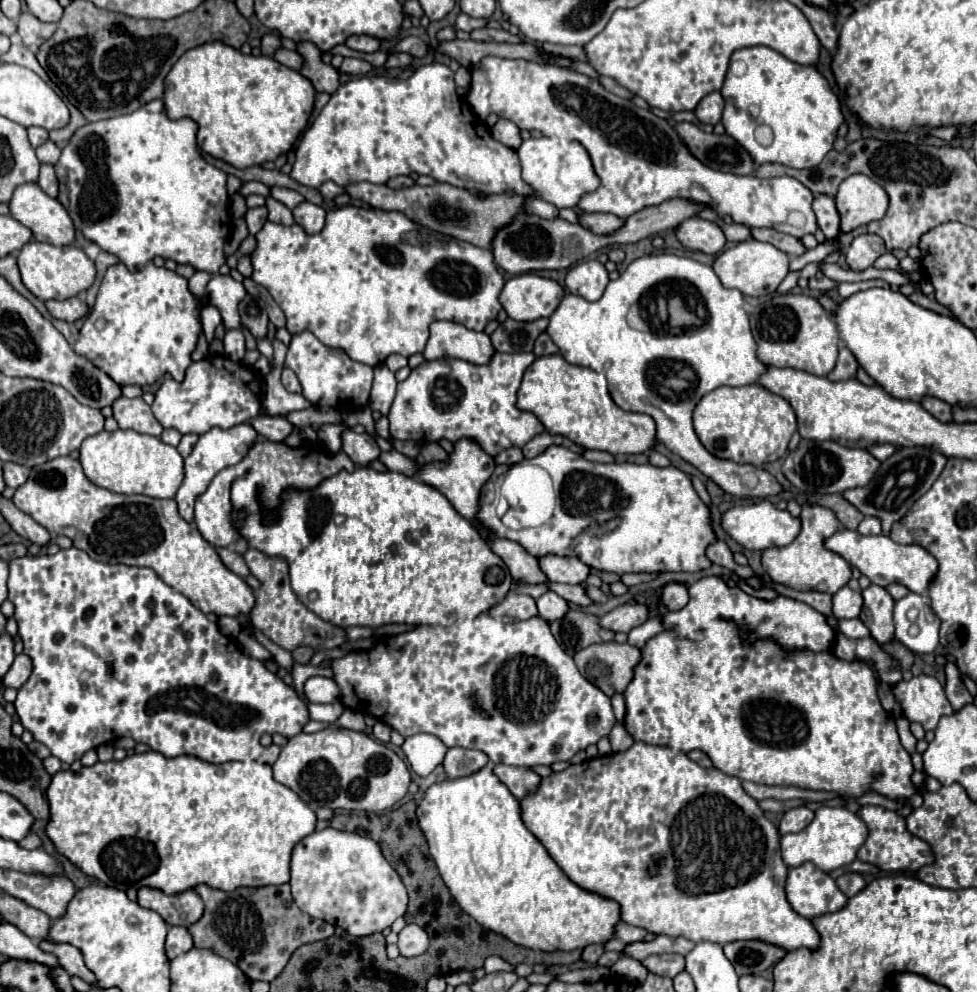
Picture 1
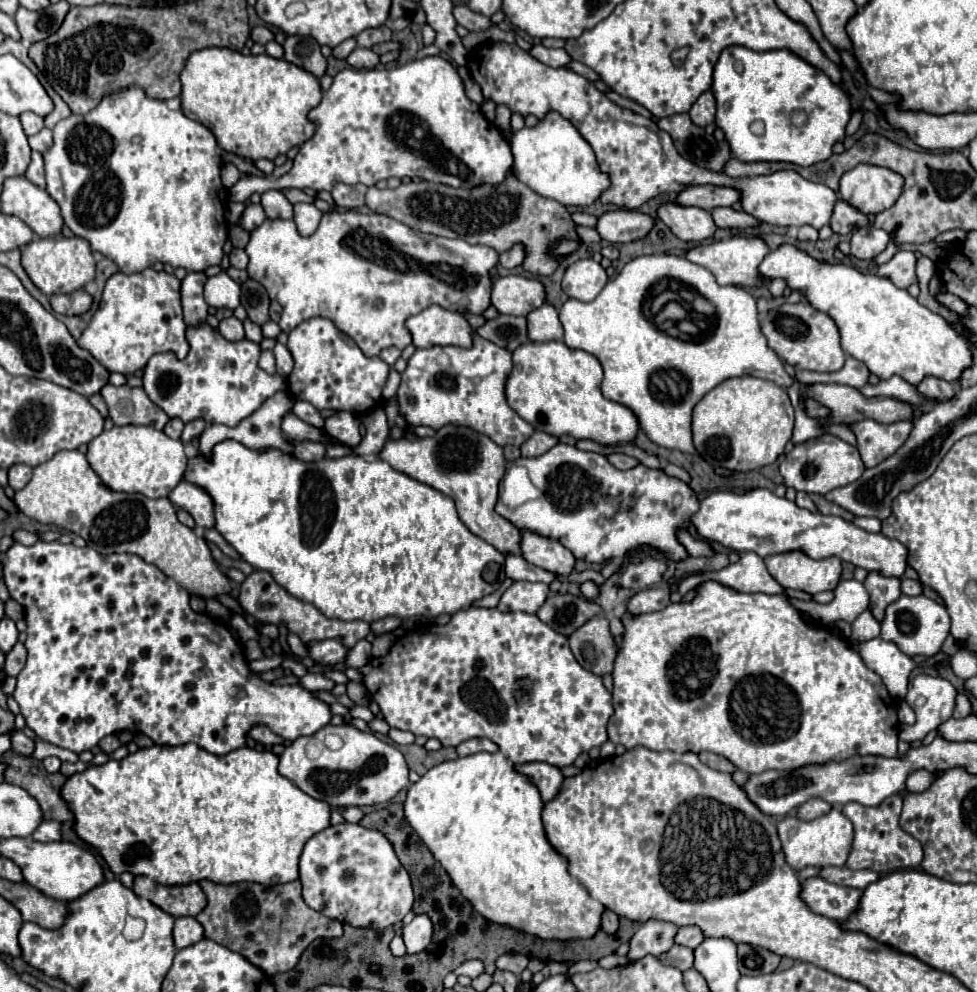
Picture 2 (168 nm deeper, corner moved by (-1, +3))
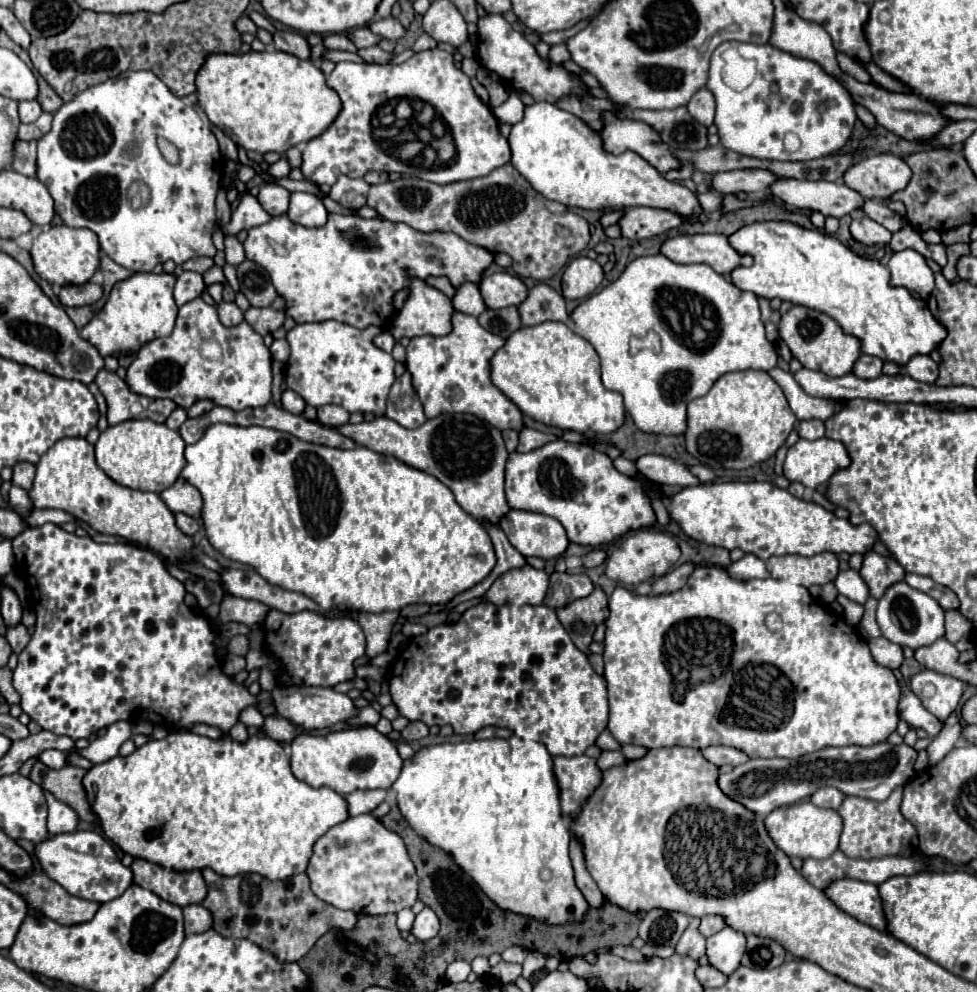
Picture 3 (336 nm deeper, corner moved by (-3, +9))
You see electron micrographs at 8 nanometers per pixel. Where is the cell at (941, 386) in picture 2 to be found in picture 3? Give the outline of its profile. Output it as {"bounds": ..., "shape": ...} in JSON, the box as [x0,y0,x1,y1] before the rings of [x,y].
{"bounds":[906,355,938,383],"shape":[[[918,355],[912,357],[910,363],[906,365],[906,373],[922,383],[936,383],[938,379],[938,365],[932,361],[928,355]]]}

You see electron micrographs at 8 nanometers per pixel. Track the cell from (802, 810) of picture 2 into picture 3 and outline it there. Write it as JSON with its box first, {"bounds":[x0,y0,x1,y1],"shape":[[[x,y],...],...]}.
{"bounds":[810,787,844,809],"shape":[[[822,787],[810,797],[810,801],[822,809],[838,809],[842,799],[844,799],[844,795],[840,791],[836,791],[834,787]]]}

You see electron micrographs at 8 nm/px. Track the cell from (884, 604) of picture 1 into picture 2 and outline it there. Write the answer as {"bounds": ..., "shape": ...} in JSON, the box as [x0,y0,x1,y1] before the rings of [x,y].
{"bounds":[864,571,902,621],"shape":[[[870,571],[866,581],[864,581],[864,587],[870,595],[870,611],[874,613],[874,617],[878,621],[884,619],[884,611],[886,607],[896,601],[902,591],[900,591],[900,579],[898,577],[886,577],[878,571]]]}

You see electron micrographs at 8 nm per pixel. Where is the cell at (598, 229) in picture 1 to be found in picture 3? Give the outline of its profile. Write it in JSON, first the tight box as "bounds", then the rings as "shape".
{"bounds":[618,207,684,239],"shape":[[[628,207],[618,221],[618,227],[626,239],[648,239],[676,229],[682,223],[684,219],[672,211],[654,207]]]}

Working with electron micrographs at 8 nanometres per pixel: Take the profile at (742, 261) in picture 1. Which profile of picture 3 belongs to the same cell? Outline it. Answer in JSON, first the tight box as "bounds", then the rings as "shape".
{"bounds":[660,235,754,275],"shape":[[[676,235],[664,241],[660,253],[676,263],[706,263],[720,275],[754,263],[750,255],[738,253],[726,235]]]}

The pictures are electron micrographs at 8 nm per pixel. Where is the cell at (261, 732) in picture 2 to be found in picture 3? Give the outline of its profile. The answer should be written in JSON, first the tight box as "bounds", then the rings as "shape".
{"bounds":[240,707,266,729],"shape":[[[248,707],[248,709],[244,709],[242,715],[240,715],[240,721],[242,721],[246,727],[256,727],[256,729],[264,727],[264,719],[266,719],[266,717],[264,717],[256,707]]]}

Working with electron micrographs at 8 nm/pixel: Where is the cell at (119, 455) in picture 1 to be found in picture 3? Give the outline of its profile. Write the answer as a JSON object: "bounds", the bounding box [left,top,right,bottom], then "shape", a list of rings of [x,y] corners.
{"bounds":[94,419,186,493],"shape":[[[130,419],[108,427],[100,433],[94,447],[98,467],[116,483],[138,491],[162,493],[180,477],[180,471],[186,465],[186,443],[184,439],[180,439],[180,433],[150,419]]]}

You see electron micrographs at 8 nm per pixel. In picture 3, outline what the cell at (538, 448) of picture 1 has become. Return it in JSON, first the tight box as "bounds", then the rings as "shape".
{"bounds":[518,427,556,453],"shape":[[[524,427],[520,431],[520,443],[518,443],[518,451],[520,453],[528,453],[532,449],[538,449],[550,441],[554,441],[556,435],[548,435],[548,433],[542,433],[538,429],[530,429],[530,427]]]}

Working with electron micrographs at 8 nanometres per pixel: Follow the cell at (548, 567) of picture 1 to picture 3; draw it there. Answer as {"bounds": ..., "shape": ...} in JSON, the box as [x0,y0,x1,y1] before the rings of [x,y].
{"bounds":[500,511,568,561],"shape":[[[510,511],[500,521],[508,541],[524,557],[540,557],[544,561],[560,557],[568,549],[564,527],[548,515],[530,511]]]}

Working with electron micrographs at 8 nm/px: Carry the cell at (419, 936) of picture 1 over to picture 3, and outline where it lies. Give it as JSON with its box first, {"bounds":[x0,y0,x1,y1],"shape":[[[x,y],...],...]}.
{"bounds":[410,907,440,941],"shape":[[[424,907],[424,909],[416,915],[410,933],[412,933],[418,941],[428,941],[428,939],[432,939],[432,937],[438,933],[438,927],[440,927],[440,923],[438,923],[436,913],[434,913],[430,907]]]}

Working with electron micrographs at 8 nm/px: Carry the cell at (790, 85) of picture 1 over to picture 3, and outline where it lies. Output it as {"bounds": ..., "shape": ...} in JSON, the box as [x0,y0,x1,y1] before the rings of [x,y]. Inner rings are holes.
{"bounds":[706,41,856,161],"shape":[[[728,41],[722,43],[710,63],[710,79],[706,87],[716,97],[716,127],[724,147],[758,159],[774,159],[774,161],[808,161],[832,155],[844,147],[848,141],[856,111],[850,93],[828,75],[818,63],[810,59],[800,59],[792,53],[780,51],[772,45],[754,45]],[[730,47],[738,51],[746,51],[748,59],[758,63],[758,75],[744,91],[734,91],[722,81],[722,53]],[[796,133],[802,141],[800,149],[788,153],[784,149],[784,135]]]}

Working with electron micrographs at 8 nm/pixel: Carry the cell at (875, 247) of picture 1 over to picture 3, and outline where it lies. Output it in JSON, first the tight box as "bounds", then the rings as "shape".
{"bounds":[850,215,892,245],"shape":[[[856,215],[852,225],[850,225],[850,233],[856,241],[864,243],[864,245],[888,245],[892,233],[882,227],[880,223],[868,219],[866,215]]]}

